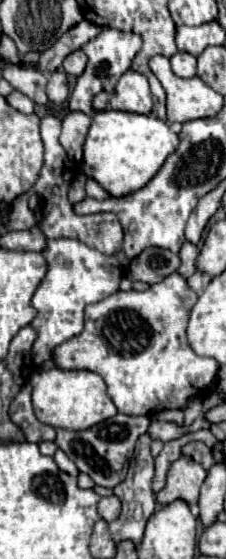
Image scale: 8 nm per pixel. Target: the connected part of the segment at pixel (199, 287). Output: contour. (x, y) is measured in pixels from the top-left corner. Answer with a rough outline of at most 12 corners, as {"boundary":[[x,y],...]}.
{"boundary":[[196,271],[187,279],[195,292],[202,291],[209,282],[206,274]]}

